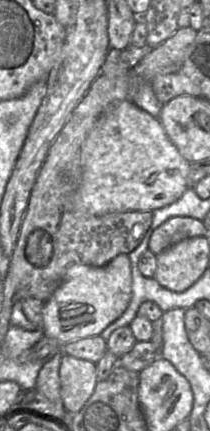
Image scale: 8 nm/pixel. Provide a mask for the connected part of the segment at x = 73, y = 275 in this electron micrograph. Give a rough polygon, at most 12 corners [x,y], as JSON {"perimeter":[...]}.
{"perimeter":[[131,263],[74,264],[44,302],[36,362],[127,308]]}

